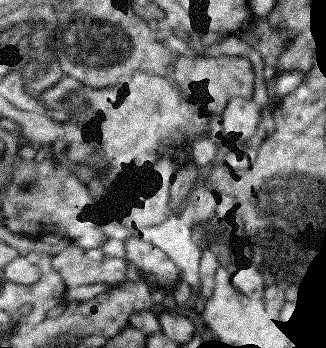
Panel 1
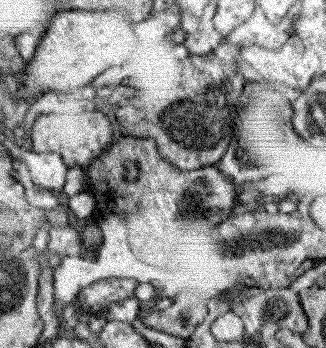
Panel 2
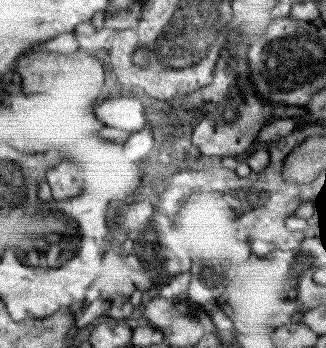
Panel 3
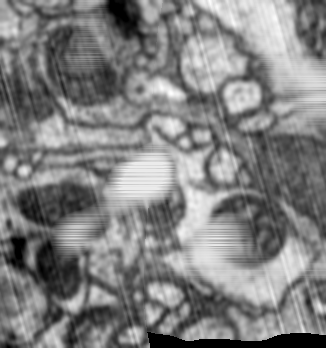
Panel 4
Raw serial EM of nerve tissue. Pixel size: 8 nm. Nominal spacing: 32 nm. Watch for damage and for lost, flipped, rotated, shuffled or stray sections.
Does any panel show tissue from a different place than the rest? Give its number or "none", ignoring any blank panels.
none

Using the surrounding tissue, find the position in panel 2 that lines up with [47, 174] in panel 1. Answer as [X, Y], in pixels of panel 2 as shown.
[261, 226]

